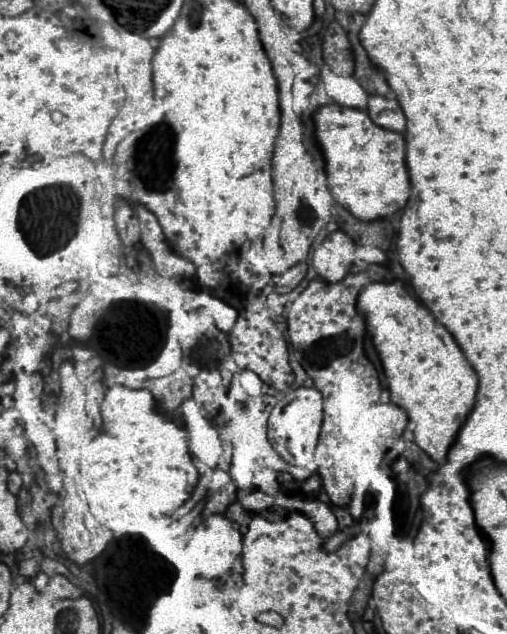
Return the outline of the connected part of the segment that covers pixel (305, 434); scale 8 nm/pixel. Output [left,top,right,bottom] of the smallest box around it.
[268,388,324,464]

